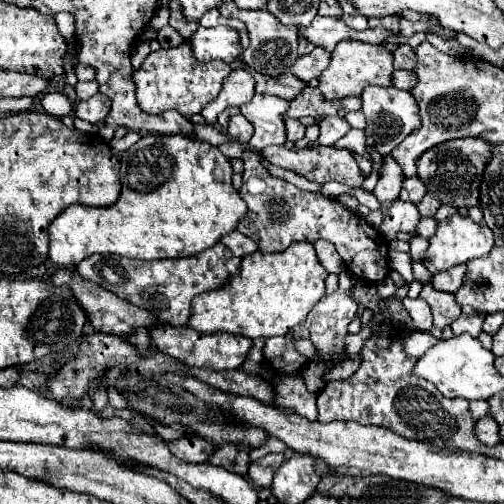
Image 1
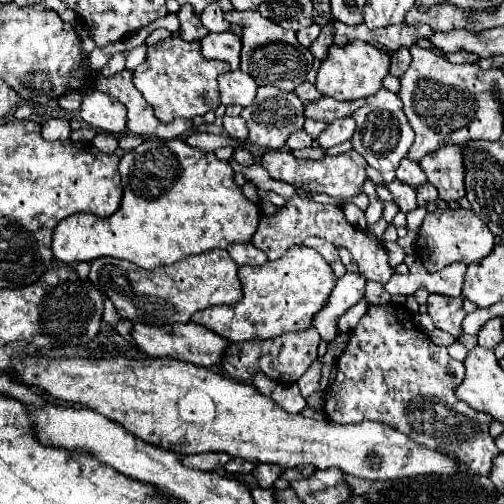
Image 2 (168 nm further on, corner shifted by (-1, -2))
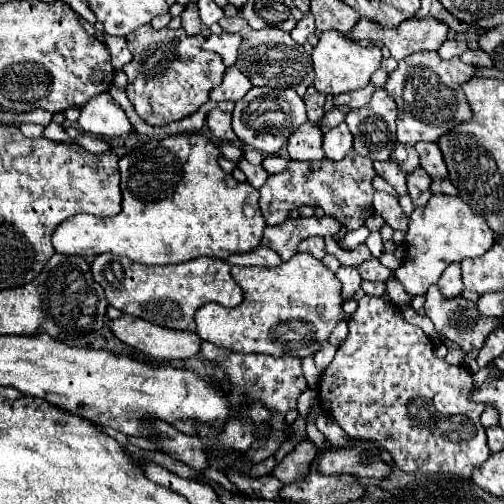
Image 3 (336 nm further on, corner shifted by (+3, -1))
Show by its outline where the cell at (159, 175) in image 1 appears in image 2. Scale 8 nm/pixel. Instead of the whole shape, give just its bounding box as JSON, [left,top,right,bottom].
[52,138,260,270]

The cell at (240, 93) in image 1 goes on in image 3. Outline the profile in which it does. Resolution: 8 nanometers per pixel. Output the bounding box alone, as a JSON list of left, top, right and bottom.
[210,65,252,103]

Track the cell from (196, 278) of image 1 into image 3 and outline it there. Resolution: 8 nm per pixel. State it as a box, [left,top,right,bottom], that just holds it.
[92,253,244,331]

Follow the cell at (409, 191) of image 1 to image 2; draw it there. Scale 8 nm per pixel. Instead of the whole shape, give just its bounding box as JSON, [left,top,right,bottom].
[396,158,428,190]

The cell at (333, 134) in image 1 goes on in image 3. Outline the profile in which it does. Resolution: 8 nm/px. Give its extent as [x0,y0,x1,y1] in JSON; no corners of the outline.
[324,123,352,161]

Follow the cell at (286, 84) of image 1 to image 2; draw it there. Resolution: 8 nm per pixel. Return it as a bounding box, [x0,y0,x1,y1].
[294,82,320,104]

